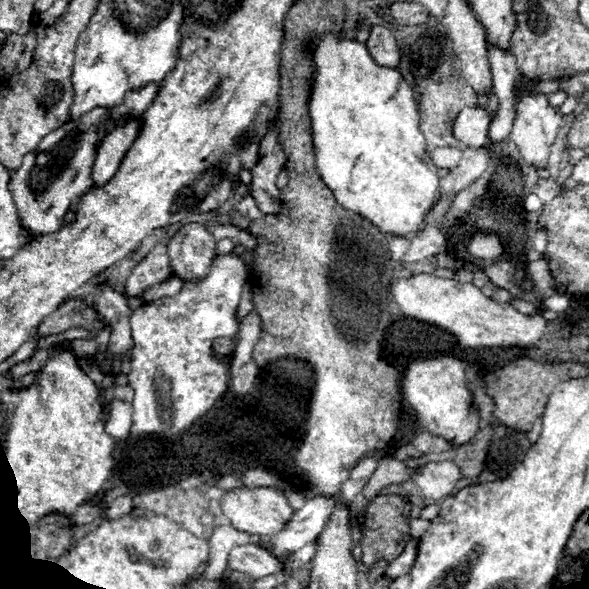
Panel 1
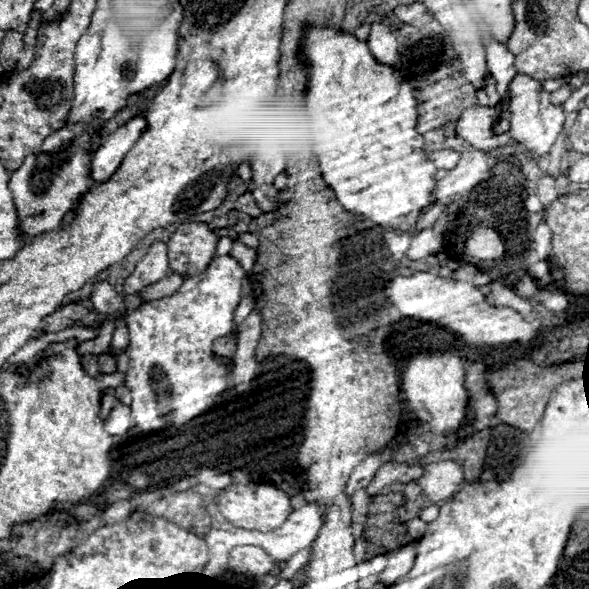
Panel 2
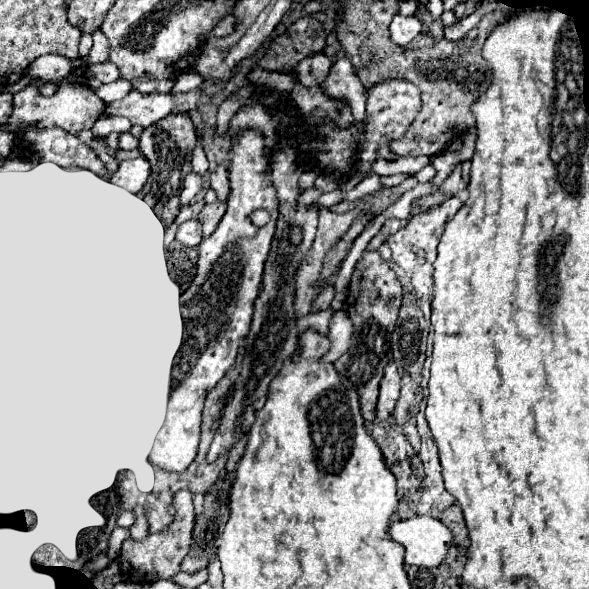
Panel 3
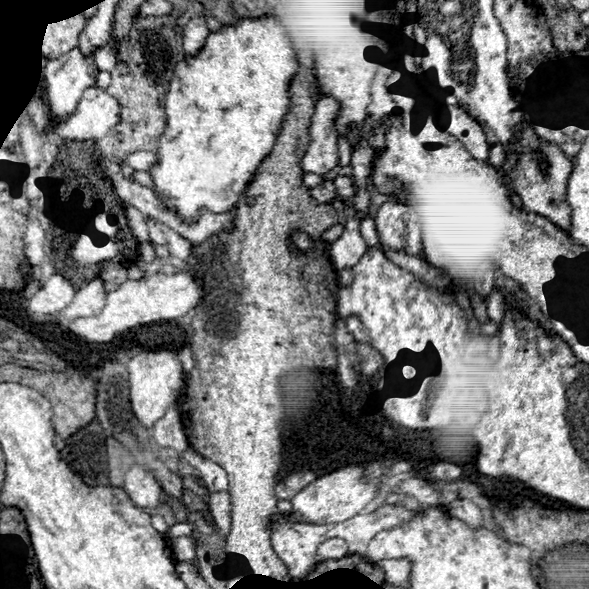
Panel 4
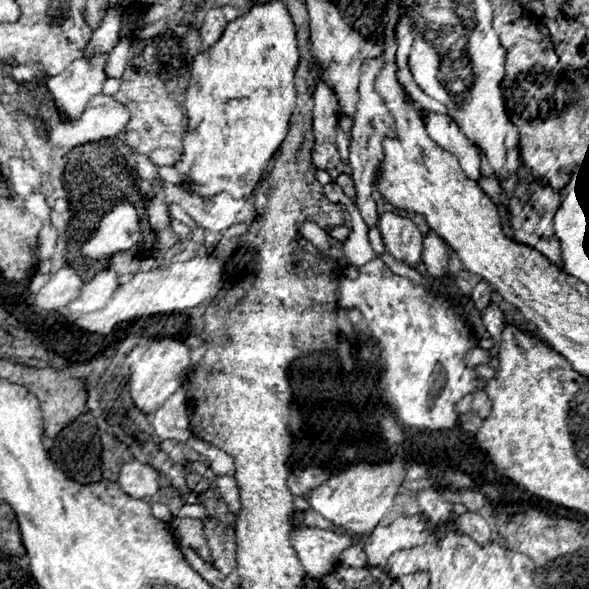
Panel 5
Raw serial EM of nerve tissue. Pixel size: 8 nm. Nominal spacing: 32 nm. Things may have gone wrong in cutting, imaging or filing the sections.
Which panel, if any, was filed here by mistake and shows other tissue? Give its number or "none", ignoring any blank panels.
3

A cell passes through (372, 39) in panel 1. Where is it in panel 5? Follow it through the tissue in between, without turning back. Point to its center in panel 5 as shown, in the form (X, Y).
(212, 25)

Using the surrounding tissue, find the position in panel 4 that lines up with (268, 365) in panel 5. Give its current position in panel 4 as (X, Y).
(260, 376)

